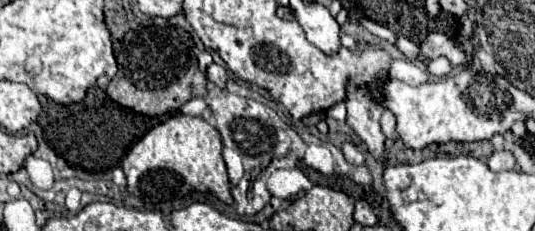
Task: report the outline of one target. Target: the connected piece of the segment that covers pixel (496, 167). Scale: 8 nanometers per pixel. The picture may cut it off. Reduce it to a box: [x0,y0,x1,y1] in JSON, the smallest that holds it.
[487,151,519,171]

